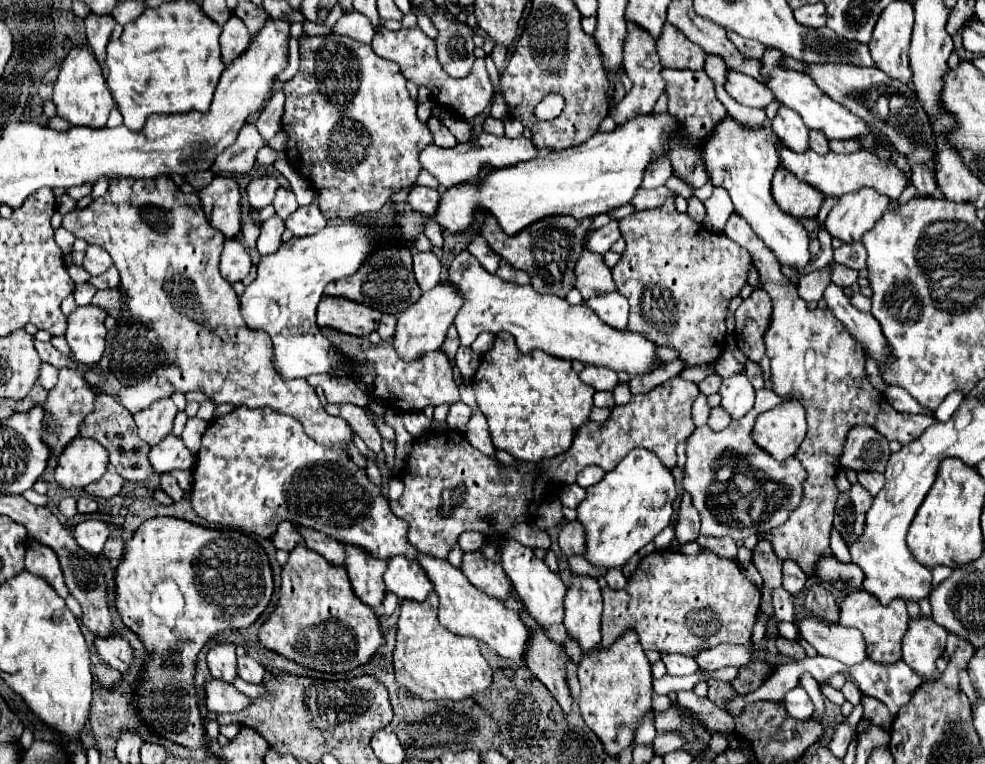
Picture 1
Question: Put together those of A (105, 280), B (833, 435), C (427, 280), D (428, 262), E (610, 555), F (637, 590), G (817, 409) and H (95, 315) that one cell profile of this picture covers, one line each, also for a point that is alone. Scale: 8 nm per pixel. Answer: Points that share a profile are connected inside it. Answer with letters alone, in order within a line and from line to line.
A
B G
C D
E
F
H

